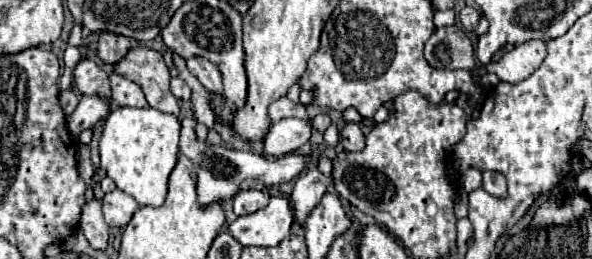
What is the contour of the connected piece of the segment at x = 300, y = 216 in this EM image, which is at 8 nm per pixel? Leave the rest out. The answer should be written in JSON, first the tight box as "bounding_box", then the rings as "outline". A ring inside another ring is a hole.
{"bounding_box":[292,163,332,225],"outline":[[[312,163],[308,169],[304,169],[294,185],[292,201],[294,201],[294,213],[300,225],[304,225],[306,215],[318,205],[318,199],[326,193],[326,187],[332,183],[330,177],[326,177],[316,163]]]}

